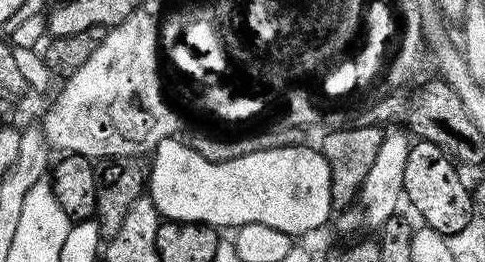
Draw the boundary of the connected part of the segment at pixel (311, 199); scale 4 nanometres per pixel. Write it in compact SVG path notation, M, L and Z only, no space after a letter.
M181 139L161 140L152 153L148 194L158 208L159 217L166 220L194 220L197 224L213 224L219 230L237 230L244 224L272 226L284 230L291 238L314 232L332 216L330 206L330 171L328 162L317 147L293 144L283 148L269 148L224 162L212 162Z

